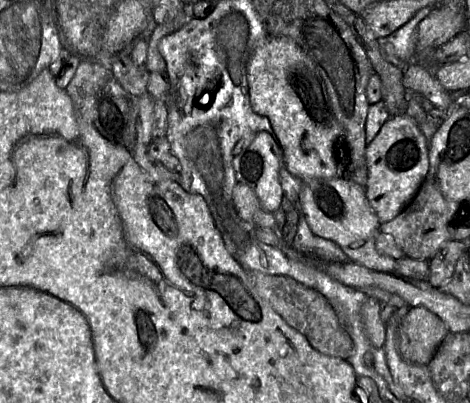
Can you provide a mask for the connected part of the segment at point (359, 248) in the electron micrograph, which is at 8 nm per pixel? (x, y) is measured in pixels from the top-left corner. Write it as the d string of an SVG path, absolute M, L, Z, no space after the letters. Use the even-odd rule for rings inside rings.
M342 176L306 181L302 183L299 204L300 213L303 213L311 231L321 238L335 242L349 261L374 271L395 273L396 260L376 249L375 242L381 233L381 223L369 205L365 188Z

